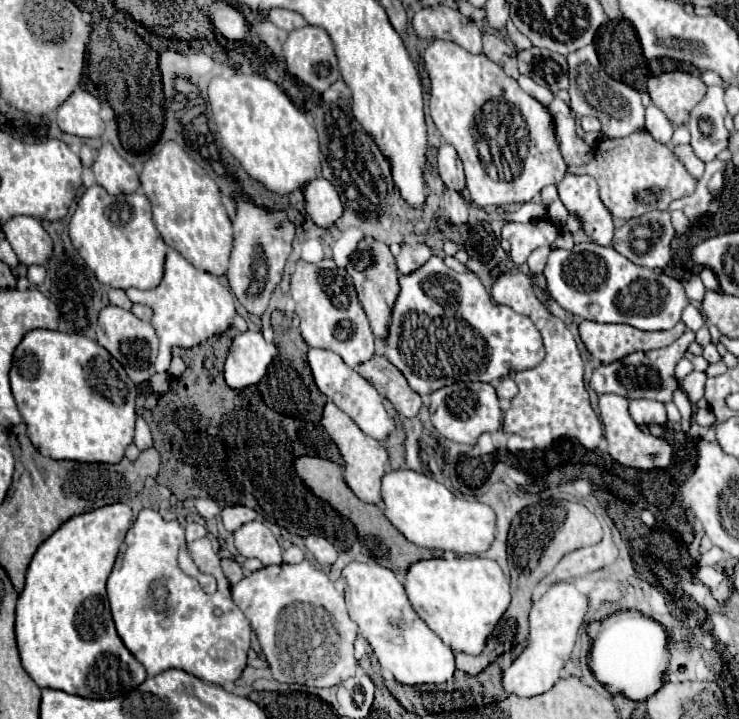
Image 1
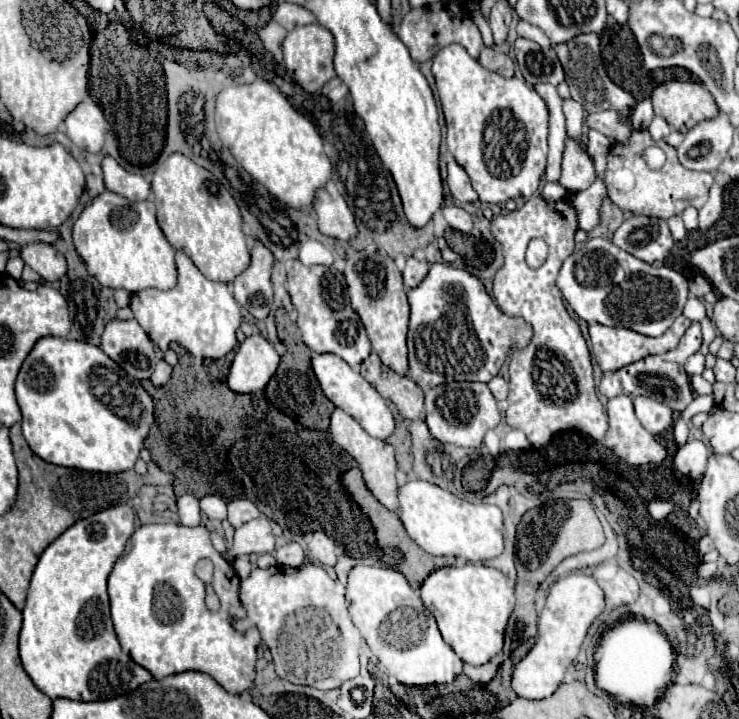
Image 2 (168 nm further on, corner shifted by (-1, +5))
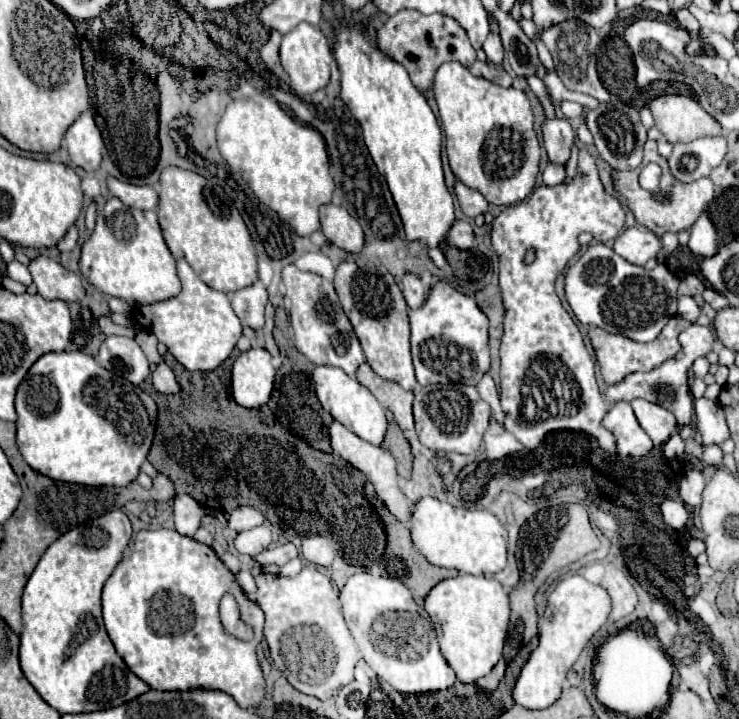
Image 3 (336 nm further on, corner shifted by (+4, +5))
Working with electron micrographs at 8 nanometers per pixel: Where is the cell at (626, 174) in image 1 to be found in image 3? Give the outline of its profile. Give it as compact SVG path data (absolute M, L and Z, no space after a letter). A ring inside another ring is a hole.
M647 140L645 142L645 158L643 158L643 164L647 162L657 162L661 168L663 168L663 174L661 174L661 184L655 192L649 192L649 190L643 190L641 184L639 184L639 172L641 172L641 166L635 168L635 170L629 170L629 172L617 172L613 170L613 186L619 194L623 194L623 198L627 200L627 206L629 210L635 214L635 220L637 224L653 230L657 236L665 234L665 232L679 232L679 230L689 230L695 220L699 218L699 214L703 212L703 208L713 200L713 182L709 178L701 178L701 180L695 180L695 182L689 182L689 184L681 184L681 180L677 180L671 172L669 172L669 164L667 160L657 152L657 142L653 140Z

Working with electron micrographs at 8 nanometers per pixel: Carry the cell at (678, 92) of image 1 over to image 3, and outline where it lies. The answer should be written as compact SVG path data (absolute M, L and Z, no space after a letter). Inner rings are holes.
M663 94L649 102L649 110L655 118L655 126L671 144L721 134L721 124L717 124L717 120L691 96Z

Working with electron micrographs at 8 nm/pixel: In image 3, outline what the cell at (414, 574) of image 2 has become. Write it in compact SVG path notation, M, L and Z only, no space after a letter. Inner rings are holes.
M371 482L365 484L365 496L367 496L367 500L373 504L375 512L381 516L381 520L383 520L383 524L385 524L387 544L385 544L385 556L381 556L381 564L383 564L383 568L387 570L387 574L389 574L391 578L401 580L401 582L413 592L413 598L415 598L419 604L425 600L427 592L429 592L437 582L441 582L441 580L445 580L445 578L453 578L453 576L457 576L457 570L441 568L441 566L435 566L435 564L431 564L429 560L425 560L425 556L413 546L413 542L411 542L411 534L409 534L409 528L407 528L405 524L401 524L399 520L395 520L395 516L385 508L385 504L377 498L377 494L375 494Z

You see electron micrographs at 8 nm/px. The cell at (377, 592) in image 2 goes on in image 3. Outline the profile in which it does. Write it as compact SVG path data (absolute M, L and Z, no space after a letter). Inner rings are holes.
M357 572L341 590L341 606L365 662L377 672L379 680L391 684L401 694L447 690L455 684L457 674L439 652L429 616L419 614L419 606L403 582Z

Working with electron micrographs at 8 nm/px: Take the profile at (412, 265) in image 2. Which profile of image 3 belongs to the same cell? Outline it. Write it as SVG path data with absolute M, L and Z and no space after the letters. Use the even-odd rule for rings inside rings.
M407 272L401 280L401 290L403 290L403 296L409 304L409 308L419 308L425 300L425 288L423 288L423 282L419 276Z

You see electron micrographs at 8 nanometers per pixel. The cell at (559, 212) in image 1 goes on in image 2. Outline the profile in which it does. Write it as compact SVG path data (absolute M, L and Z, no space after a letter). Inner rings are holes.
M546 182L542 188L542 196L546 196L546 200L562 200L566 198L566 188L560 182Z

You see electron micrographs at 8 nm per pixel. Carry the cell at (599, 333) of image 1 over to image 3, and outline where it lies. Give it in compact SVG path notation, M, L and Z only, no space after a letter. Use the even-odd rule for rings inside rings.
M673 316L667 322L667 326L661 330L661 334L653 342L647 342L647 344L629 340L629 338L625 338L621 334L609 334L609 332L605 332L601 328L591 328L589 330L589 340L593 344L593 350L595 350L595 356L597 356L597 362L599 362L599 370L601 370L601 376L603 376L605 384L617 384L631 372L637 372L637 370L645 370L647 372L647 370L657 368L665 360L673 358L681 350L679 342L677 342L677 336L687 326L691 326L689 320L685 320L681 316Z

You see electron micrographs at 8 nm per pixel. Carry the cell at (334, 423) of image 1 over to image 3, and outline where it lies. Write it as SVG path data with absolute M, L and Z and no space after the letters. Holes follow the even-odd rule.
M333 420L333 424L329 426L329 436L331 436L331 448L333 448L333 454L341 456L343 460L347 460L353 468L361 470L367 480L375 486L375 492L377 496L385 502L385 506L389 508L389 512L399 520L399 522L409 522L409 516L411 516L411 510L413 510L413 504L403 496L403 492L399 490L399 484L397 484L397 472L395 472L395 458L391 456L391 452L379 448L379 446L373 446L365 440L361 440L357 434L353 434L349 428L345 428L341 422Z

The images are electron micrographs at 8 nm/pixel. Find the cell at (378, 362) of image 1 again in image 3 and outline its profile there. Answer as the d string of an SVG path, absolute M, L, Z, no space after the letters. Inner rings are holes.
M363 362L357 368L357 380L369 388L369 392L395 414L395 422L401 426L401 430L411 430L413 428L413 392L403 390L397 382L385 380L369 368L367 362Z

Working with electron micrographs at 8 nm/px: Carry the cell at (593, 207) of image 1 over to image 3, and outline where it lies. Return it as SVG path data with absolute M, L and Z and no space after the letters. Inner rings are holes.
M553 118L543 120L543 140L549 160L553 164L567 164L571 156L571 148L575 144L575 132L567 120Z

